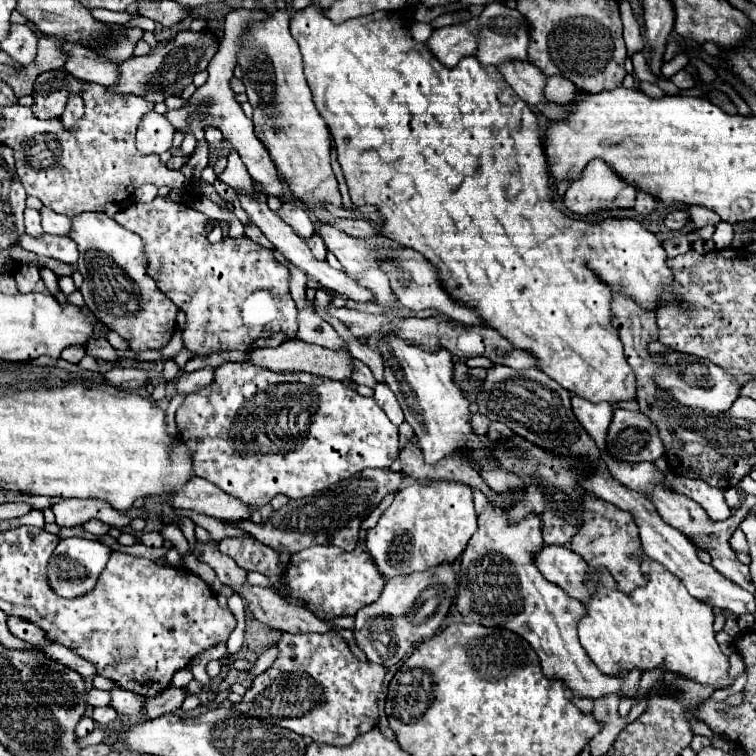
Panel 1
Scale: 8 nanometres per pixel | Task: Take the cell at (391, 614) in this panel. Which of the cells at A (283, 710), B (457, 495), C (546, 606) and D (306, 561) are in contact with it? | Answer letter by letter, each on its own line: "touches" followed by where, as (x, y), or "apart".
A: touches (377, 663)
B: touches (419, 571)
C: touches (457, 587)
D: touches (374, 601)

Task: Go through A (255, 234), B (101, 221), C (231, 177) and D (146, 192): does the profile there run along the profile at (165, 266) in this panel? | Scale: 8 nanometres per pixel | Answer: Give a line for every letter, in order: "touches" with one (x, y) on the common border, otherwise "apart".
A: touches (258, 243)
B: touches (148, 262)
C: apart
D: touches (146, 201)

